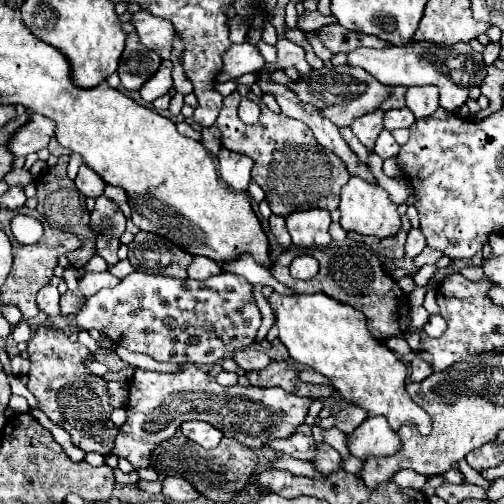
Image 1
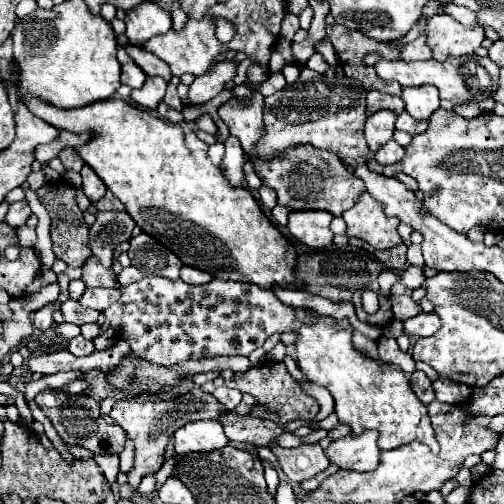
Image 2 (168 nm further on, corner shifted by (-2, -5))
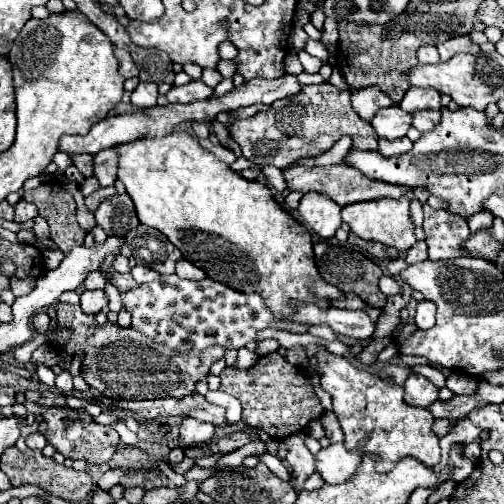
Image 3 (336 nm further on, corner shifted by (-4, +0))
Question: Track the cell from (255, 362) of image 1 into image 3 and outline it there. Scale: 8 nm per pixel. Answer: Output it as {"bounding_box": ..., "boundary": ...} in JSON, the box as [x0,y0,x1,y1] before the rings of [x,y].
{"bounding_box":[56,304,224,400],"boundary":[[[56,304],[56,320],[60,328],[68,328],[72,330],[72,336],[68,342],[64,342],[62,346],[58,346],[60,352],[70,354],[72,358],[78,358],[80,354],[84,354],[82,360],[82,378],[86,380],[86,384],[98,392],[98,396],[106,396],[106,398],[114,398],[114,400],[156,400],[156,398],[184,398],[188,394],[192,394],[194,386],[198,380],[208,376],[208,368],[212,366],[212,362],[224,358],[224,348],[222,346],[208,346],[204,350],[188,350],[188,352],[176,352],[164,344],[158,344],[150,338],[146,338],[144,334],[140,334],[138,330],[132,330],[132,327],[122,328],[117,323],[106,322],[104,326],[100,326],[96,322],[94,316],[88,316],[80,310],[80,306],[70,306],[70,304]]]}

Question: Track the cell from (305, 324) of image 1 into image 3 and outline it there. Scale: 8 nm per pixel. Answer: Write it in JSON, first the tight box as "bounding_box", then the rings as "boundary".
{"bounding_box":[318,348,440,474],"boundary":[[[326,348],[318,350],[318,360],[320,360],[320,384],[326,392],[332,394],[332,410],[340,420],[340,426],[344,430],[344,446],[352,452],[358,448],[358,444],[362,440],[366,440],[366,446],[362,446],[362,452],[370,458],[376,460],[376,472],[380,474],[388,474],[402,458],[412,456],[416,460],[420,460],[424,466],[434,468],[440,462],[440,444],[438,444],[438,436],[432,432],[432,414],[424,408],[412,408],[408,404],[404,404],[402,396],[404,396],[404,388],[398,384],[386,384],[380,376],[372,374],[366,368],[354,368],[350,362],[346,362],[342,356],[330,354]]]}

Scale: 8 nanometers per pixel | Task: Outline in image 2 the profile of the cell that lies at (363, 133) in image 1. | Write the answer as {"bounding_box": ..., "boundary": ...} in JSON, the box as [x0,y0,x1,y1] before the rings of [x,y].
{"bounding_box":[364,111,396,153],"boundary":[[[378,111],[378,113],[368,117],[364,135],[366,135],[368,149],[372,153],[376,153],[384,143],[388,143],[392,139],[394,121],[396,121],[396,113],[394,111]]]}

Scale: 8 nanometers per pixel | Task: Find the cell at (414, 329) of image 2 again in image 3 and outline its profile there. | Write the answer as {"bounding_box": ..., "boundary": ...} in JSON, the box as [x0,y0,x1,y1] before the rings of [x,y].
{"bounding_box":[414,300,436,328],"boundary":[[[430,300],[418,302],[416,316],[414,316],[418,328],[432,328],[434,326],[434,316],[436,316],[436,304],[434,302],[430,302]]]}

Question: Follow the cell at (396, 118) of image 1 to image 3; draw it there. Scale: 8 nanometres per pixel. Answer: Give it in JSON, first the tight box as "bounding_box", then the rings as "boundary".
{"bounding_box":[412,110,440,132],"boundary":[[[422,110],[412,116],[414,116],[412,126],[418,128],[420,132],[430,132],[440,124],[440,112],[434,112],[434,110]]]}

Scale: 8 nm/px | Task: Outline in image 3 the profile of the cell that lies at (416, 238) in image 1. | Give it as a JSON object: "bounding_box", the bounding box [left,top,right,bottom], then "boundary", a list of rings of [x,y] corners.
{"bounding_box":[406,242,428,264],"boundary":[[[416,242],[408,252],[406,252],[406,262],[408,264],[416,264],[416,262],[422,262],[428,258],[428,246],[426,242]]]}

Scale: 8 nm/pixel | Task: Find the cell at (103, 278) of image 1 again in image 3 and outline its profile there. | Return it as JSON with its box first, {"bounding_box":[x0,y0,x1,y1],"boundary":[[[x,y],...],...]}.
{"bounding_box":[80,290,108,314],"boundary":[[[86,290],[80,296],[80,308],[84,310],[84,314],[98,314],[106,304],[108,304],[108,298],[104,290]]]}

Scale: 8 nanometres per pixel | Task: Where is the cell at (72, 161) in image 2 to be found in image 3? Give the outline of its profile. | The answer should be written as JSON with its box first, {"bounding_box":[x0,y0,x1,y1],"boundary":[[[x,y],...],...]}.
{"bounding_box":[72,154,94,176],"boundary":[[[90,154],[72,156],[72,160],[74,160],[74,166],[76,166],[84,176],[92,176],[92,162],[94,162],[94,156],[90,156]]]}

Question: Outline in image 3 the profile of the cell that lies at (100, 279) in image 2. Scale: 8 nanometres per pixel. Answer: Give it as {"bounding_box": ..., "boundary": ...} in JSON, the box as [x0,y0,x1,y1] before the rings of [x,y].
{"bounding_box":[78,272,106,292],"boundary":[[[90,272],[86,276],[86,280],[82,282],[78,292],[82,292],[82,290],[98,290],[98,288],[104,288],[104,284],[106,284],[106,280],[100,276],[100,272]]]}

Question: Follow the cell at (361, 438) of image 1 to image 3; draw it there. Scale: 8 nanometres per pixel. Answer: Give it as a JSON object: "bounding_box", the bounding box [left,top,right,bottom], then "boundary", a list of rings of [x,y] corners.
{"bounding_box":[316,444,362,484],"boundary":[[[330,444],[322,448],[316,456],[316,472],[326,484],[340,484],[348,480],[362,460],[360,452],[348,452],[344,444]]]}

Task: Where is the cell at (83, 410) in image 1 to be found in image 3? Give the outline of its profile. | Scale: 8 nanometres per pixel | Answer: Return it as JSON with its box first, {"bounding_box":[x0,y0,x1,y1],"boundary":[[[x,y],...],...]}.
{"bounding_box":[42,406,118,464],"boundary":[[[54,406],[54,408],[48,408],[42,418],[48,424],[48,430],[44,434],[46,442],[52,444],[64,458],[86,460],[88,464],[104,464],[112,458],[116,444],[118,444],[118,434],[108,426],[96,424],[86,412],[78,410],[78,412],[68,414],[68,412],[60,410],[58,406]]]}

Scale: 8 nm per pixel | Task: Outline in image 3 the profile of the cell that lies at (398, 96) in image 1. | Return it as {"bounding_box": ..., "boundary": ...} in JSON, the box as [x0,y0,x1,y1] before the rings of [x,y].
{"bounding_box":[350,86,392,122],"boundary":[[[376,86],[352,90],[352,98],[350,98],[350,100],[352,100],[354,112],[356,112],[362,120],[366,120],[366,122],[370,122],[372,116],[374,116],[380,108],[388,108],[388,106],[392,104],[392,100],[390,100],[386,94],[382,94]]]}

